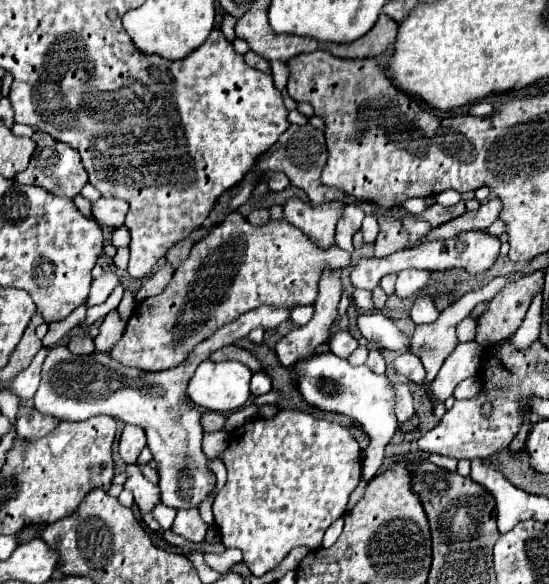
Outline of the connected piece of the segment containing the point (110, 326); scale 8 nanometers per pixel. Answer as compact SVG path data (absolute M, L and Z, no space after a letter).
M110 311L102 325L100 325L100 335L94 339L96 343L96 351L110 351L112 345L120 339L122 331L124 331L124 323L118 319L118 311Z

